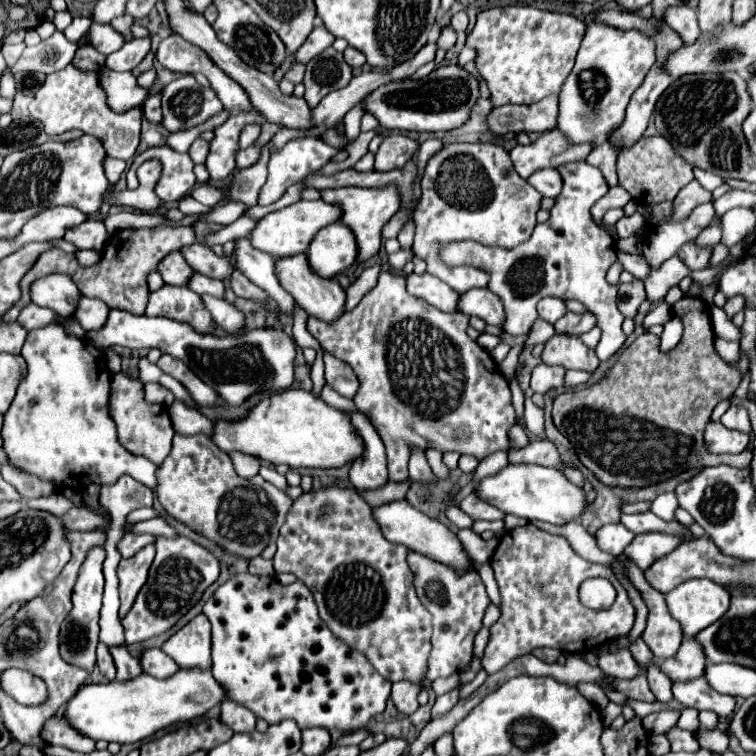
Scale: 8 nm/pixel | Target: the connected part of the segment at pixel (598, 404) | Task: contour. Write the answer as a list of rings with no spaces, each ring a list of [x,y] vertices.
[[[682,297],[678,303],[672,305],[672,313],[684,325],[682,341],[672,353],[660,353],[658,337],[652,333],[642,333],[630,347],[622,351],[620,359],[606,371],[606,375],[598,383],[582,391],[576,389],[560,393],[554,399],[552,421],[556,429],[574,445],[582,465],[606,487],[640,489],[668,481],[684,473],[686,469],[702,469],[720,463],[742,469],[748,467],[752,461],[752,451],[748,449],[738,453],[736,457],[712,455],[704,449],[704,429],[710,423],[712,409],[718,405],[718,401],[732,397],[742,381],[742,373],[748,369],[748,361],[742,359],[742,363],[736,367],[720,359],[714,349],[714,331],[704,299]]]

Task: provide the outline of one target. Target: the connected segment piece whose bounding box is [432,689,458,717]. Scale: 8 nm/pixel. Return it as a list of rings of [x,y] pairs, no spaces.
[[[454,689],[454,691],[450,691],[450,693],[442,695],[442,697],[438,697],[436,703],[434,703],[434,707],[432,707],[432,717],[448,713],[456,703],[458,703],[458,689]]]

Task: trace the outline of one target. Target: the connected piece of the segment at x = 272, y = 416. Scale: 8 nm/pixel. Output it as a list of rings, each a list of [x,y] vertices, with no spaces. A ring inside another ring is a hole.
[[[288,389],[284,393],[266,397],[248,413],[244,421],[220,421],[214,425],[214,429],[216,433],[212,441],[222,451],[242,451],[272,465],[284,463],[292,469],[344,467],[358,459],[364,451],[364,441],[350,423],[350,417],[344,411],[326,405],[312,391],[304,389]]]

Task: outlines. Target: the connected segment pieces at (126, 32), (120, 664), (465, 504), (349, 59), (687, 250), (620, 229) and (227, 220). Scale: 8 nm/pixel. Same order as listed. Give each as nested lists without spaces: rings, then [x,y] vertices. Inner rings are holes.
[[[122,15],[122,17],[118,17],[118,19],[114,19],[112,21],[112,27],[116,29],[116,31],[120,31],[120,35],[124,35],[124,39],[126,41],[132,41],[134,39],[134,35],[132,35],[132,17],[130,15]]]
[[[126,645],[110,647],[110,655],[112,655],[112,659],[116,663],[116,669],[118,669],[118,675],[116,675],[118,681],[128,681],[128,679],[134,679],[142,673],[140,661],[128,653]]]
[[[470,493],[462,503],[460,503],[460,509],[470,515],[474,521],[478,519],[486,519],[486,521],[494,521],[494,519],[504,519],[504,513],[484,501],[480,501],[474,493]]]
[[[346,47],[346,51],[344,51],[344,59],[346,59],[346,63],[348,63],[350,67],[362,67],[362,65],[366,63],[364,53],[360,53],[360,51],[352,49],[352,47]]]
[[[692,241],[686,243],[678,255],[684,259],[684,263],[690,267],[690,269],[704,269],[710,261],[710,251],[708,249],[700,249],[696,247]]]
[[[634,213],[632,217],[622,217],[618,223],[616,223],[616,233],[618,233],[618,239],[626,239],[630,235],[634,235],[640,225],[644,225],[644,217],[640,213]]]
[[[228,201],[228,203],[218,205],[216,209],[212,209],[210,215],[208,215],[204,221],[230,225],[230,223],[234,223],[238,217],[242,217],[246,211],[248,211],[248,205],[244,205],[244,203],[240,203],[240,201]]]

